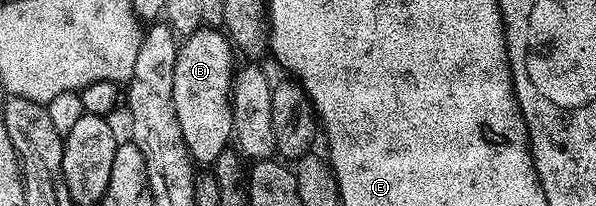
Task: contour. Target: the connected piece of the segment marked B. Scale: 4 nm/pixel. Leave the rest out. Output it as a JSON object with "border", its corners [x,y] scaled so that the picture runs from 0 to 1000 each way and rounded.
{"border":[[[336,126],[322,175],[312,180],[300,214],[297,325],[290,335],[290,515],[297,534],[297,597],[304,607],[304,670],[310,670],[310,709],[320,772],[336,801],[341,791],[341,806],[359,801],[361,772],[372,738],[383,733],[391,680],[388,413],[398,345],[394,282],[398,286],[398,272],[388,199],[364,136]]]}

